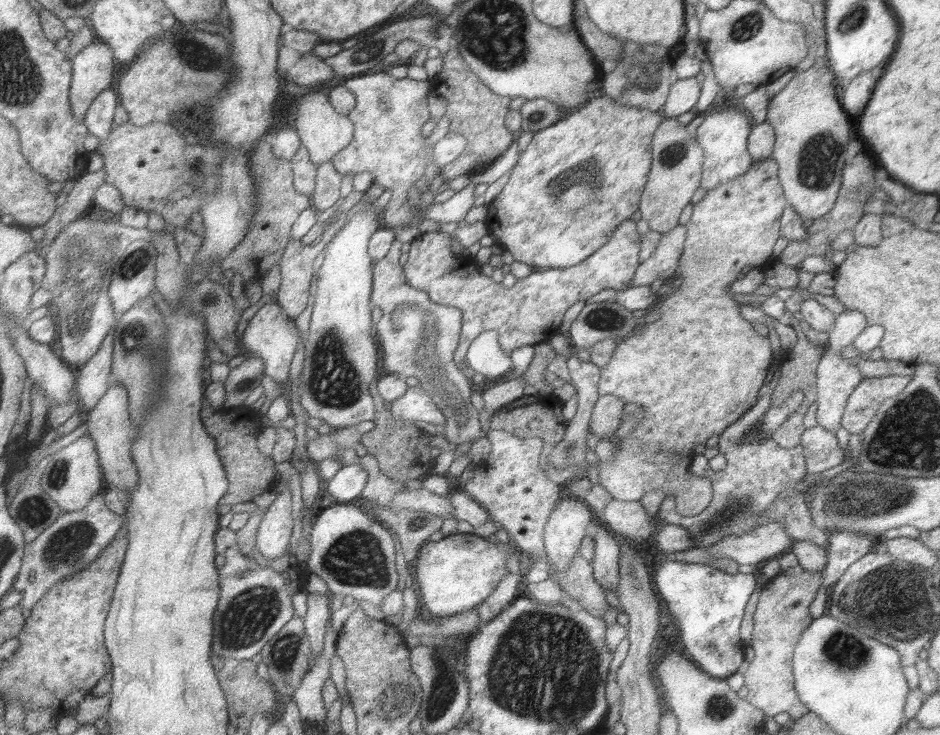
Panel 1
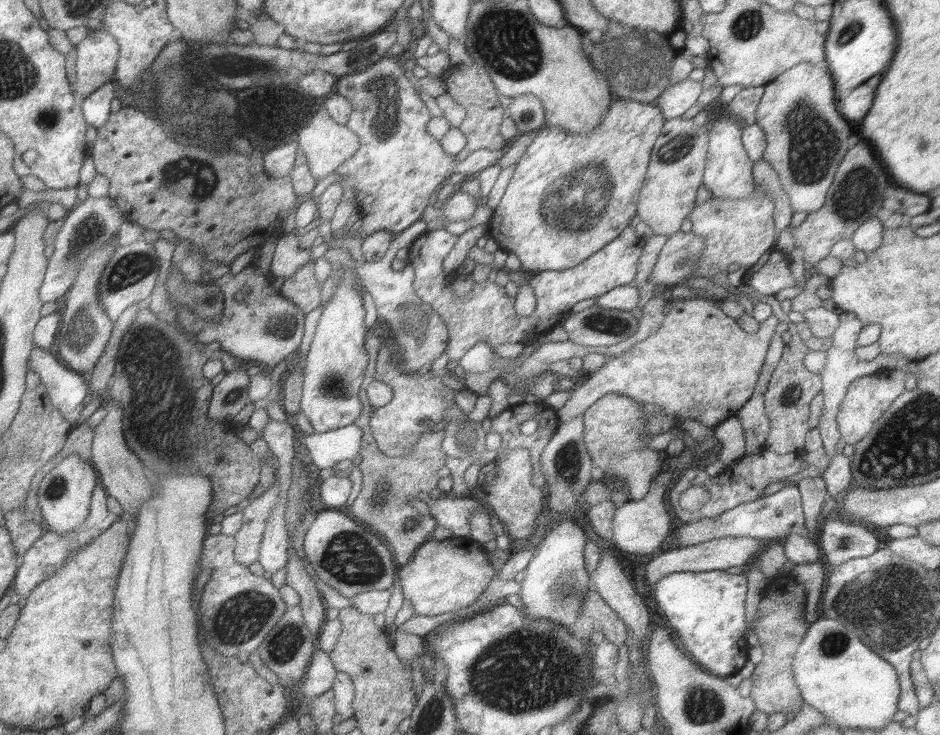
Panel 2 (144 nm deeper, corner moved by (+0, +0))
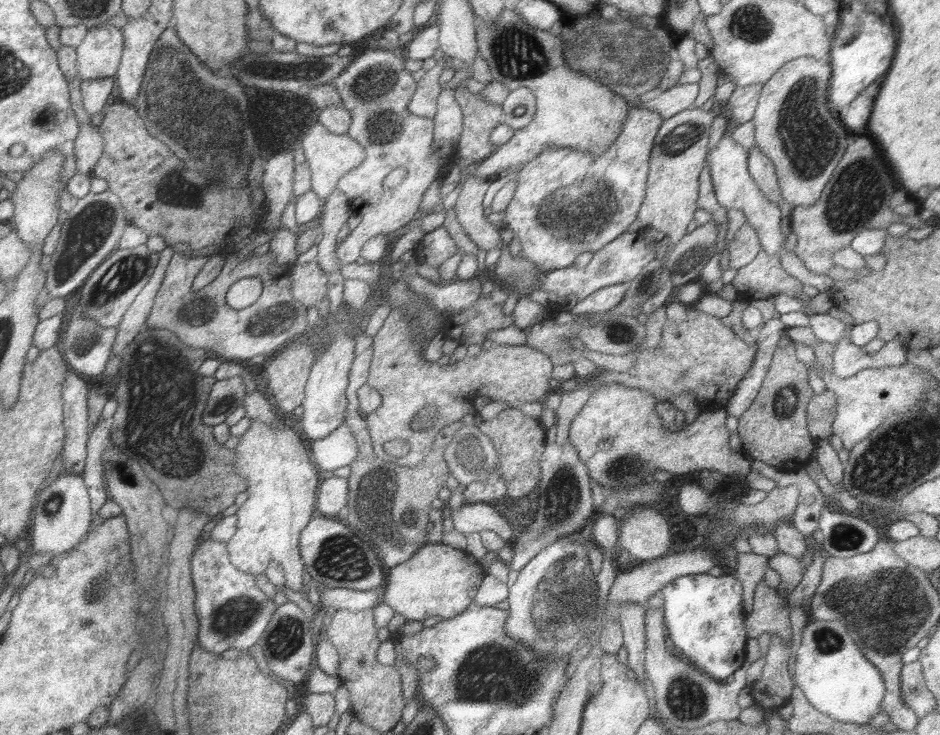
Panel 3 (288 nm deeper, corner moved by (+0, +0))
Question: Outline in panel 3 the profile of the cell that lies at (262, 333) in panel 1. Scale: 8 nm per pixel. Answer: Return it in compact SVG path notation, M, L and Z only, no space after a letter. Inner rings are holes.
M183 252L173 254L165 278L161 282L161 288L157 290L151 314L147 316L145 328L169 330L187 348L193 350L201 348L215 354L217 358L239 364L247 364L251 358L257 356L275 358L279 352L287 350L287 346L307 336L307 310L291 298L293 294L289 290L287 276L291 270L287 266L279 266L273 254L269 252L265 256L251 254L243 262L237 262L235 254L229 254L229 258L225 258L221 276L215 278L209 286L201 288L199 292L193 292L191 282L205 262L207 258L203 256L189 258ZM241 278L259 278L263 284L263 292L257 298L257 302L253 302L253 306L243 310L231 310L225 304L225 294L229 286Z

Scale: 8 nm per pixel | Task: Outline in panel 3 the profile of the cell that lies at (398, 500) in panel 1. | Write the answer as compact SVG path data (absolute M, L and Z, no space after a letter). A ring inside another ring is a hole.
M465 502L461 508L449 508L449 506L445 506L447 510L449 510L449 518L451 518L451 522L453 522L453 530L459 534L463 534L463 536L469 536L471 532L481 532L481 530L491 530L491 532L495 532L499 538L503 538L503 540L507 540L509 536L513 536L511 532L511 524L505 520L505 518L501 518L497 512L495 512L495 508L493 508L493 504L483 504L483 502Z

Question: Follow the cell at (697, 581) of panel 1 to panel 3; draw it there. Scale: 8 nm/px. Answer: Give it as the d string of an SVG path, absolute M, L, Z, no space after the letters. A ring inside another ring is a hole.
M681 576L665 584L659 596L663 598L661 608L665 616L665 626L669 630L667 636L697 670L715 680L725 680L747 662L747 612L743 608L743 586L737 576Z

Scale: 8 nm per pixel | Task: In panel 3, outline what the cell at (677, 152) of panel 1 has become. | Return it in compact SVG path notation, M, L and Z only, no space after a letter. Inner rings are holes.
M701 108L681 110L675 116L663 120L651 148L647 188L637 218L645 224L645 228L663 232L665 238L669 238L673 244L685 236L685 226L695 218L697 212L697 178L699 172L707 166L707 134L713 120L713 112L703 112Z

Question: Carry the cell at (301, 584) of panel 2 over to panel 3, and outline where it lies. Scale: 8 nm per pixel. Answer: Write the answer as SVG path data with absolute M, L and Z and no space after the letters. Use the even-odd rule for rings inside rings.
M251 420L247 432L241 436L235 448L237 472L247 478L247 502L237 510L237 532L227 542L227 554L231 564L247 574L261 574L269 566L269 562L279 562L285 570L285 588L291 592L305 596L313 606L313 594L305 592L303 586L303 570L305 564L299 552L301 530L311 522L317 502L317 488L321 480L317 478L315 464L311 462L309 450L303 448L301 440L293 430L281 426L279 430L269 430L263 422Z

